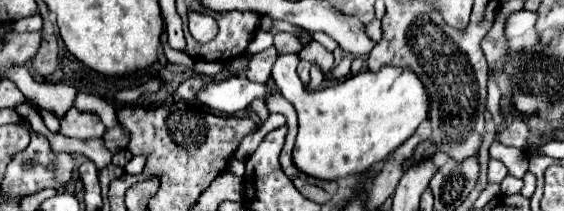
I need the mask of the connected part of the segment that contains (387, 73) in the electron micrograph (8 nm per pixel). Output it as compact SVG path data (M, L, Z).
M284 54L278 56L272 68L272 78L276 80L278 90L282 96L294 104L298 112L298 122L300 130L296 136L296 146L294 146L294 164L300 172L318 178L318 180L338 180L350 174L364 174L370 170L376 162L384 162L388 154L394 152L406 138L410 138L418 124L428 118L428 96L422 86L422 82L416 78L416 74L408 68L394 68L394 66L384 66L378 72L358 72L356 76L336 84L328 86L322 92L310 92L302 88L302 82L298 78L297 66L300 61L296 54Z

